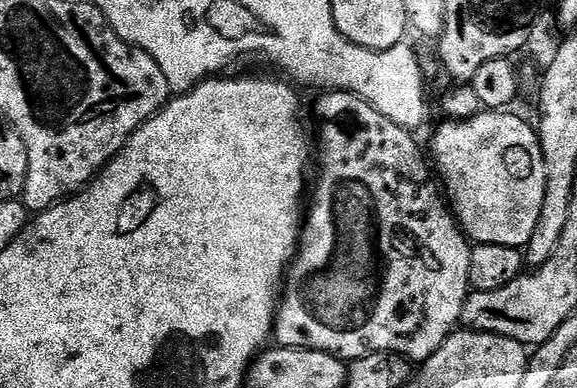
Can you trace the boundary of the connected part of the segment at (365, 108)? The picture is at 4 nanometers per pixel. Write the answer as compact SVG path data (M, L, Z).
M329 91L321 94L319 98L316 103L316 115L324 119L320 123L320 172L316 175L316 188L313 191L311 188L310 191L312 204L309 207L307 204L306 214L302 219L296 257L286 272L282 294L278 299L274 324L275 342L281 347L305 347L325 351L345 361L366 357L375 351L393 351L405 355L409 361L429 359L448 340L448 336L457 330L460 323L462 305L470 294L468 278L472 247L434 178L433 168L425 152L424 155L420 152L415 139L417 136L413 132L394 125L394 121L390 121L390 117L382 117L382 113L374 109L374 105L370 105L362 97L351 95L348 91Z

